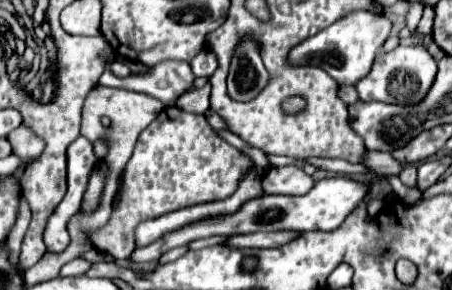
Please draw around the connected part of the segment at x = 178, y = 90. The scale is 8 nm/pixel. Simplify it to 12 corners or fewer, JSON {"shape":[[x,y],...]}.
{"shape":[[169,61],[147,75],[99,85],[145,93],[169,107],[193,87],[189,63]]}

